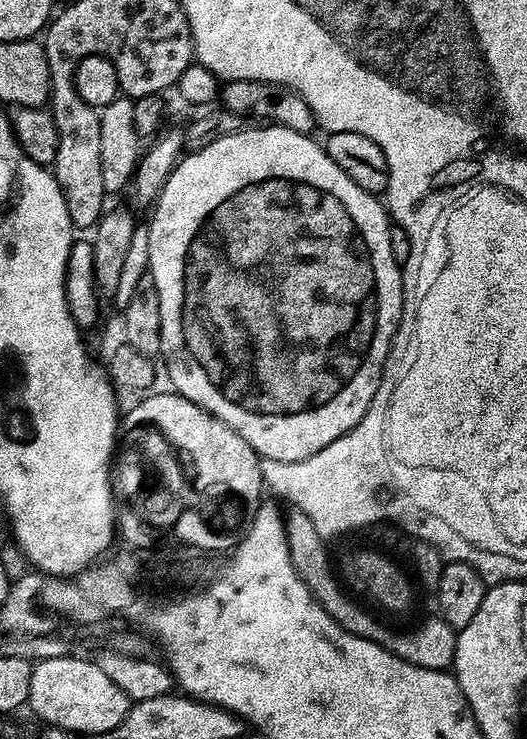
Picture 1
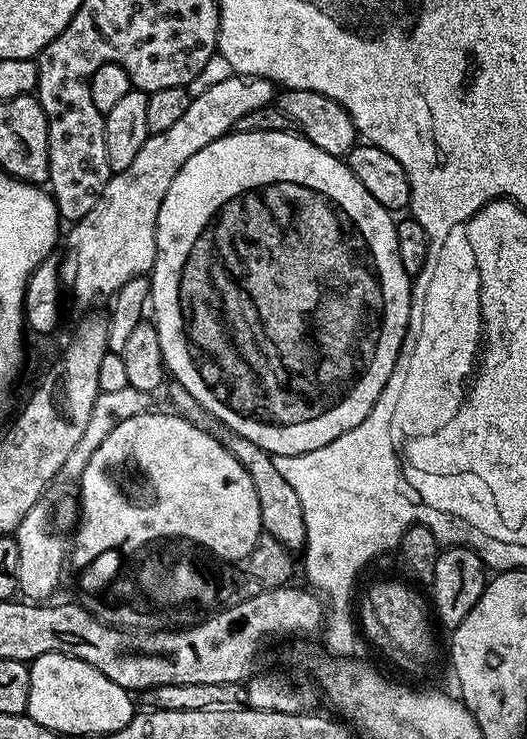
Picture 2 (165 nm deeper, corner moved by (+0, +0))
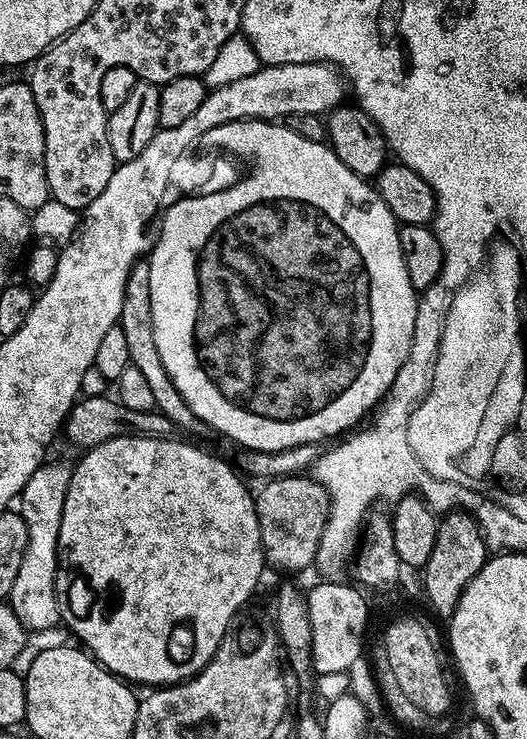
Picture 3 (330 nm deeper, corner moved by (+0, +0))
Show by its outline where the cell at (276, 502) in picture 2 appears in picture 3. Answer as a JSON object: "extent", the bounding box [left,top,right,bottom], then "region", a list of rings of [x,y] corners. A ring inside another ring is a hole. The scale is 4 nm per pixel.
{"extent":[118,259,206,432],"region":[[[147,259],[137,260],[126,278],[126,294],[122,294],[122,310],[118,327],[125,335],[126,346],[130,349],[131,367],[142,370],[142,374],[148,380],[150,391],[154,394],[155,411],[170,418],[170,422],[177,429],[185,428],[188,432],[205,431],[206,425],[197,418],[194,410],[190,410],[190,406],[186,406],[170,374],[166,374],[166,366],[162,366],[162,357],[158,354],[158,346],[154,342],[154,318],[150,310],[150,263]]]}

